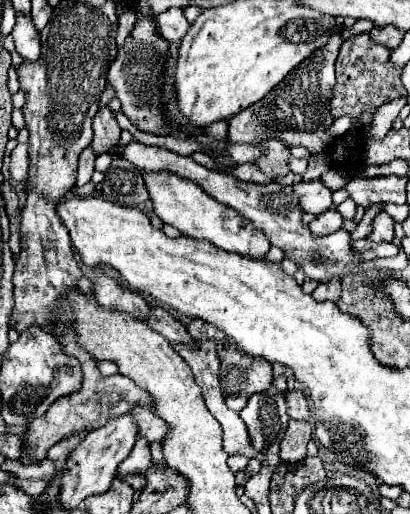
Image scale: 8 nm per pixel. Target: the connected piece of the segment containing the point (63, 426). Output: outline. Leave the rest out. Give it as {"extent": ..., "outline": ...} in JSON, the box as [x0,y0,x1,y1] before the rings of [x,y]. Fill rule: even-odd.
{"extent":[26,328,152,462],"outline":[[[68,328],[66,334],[56,334],[56,338],[66,346],[66,350],[70,354],[74,354],[80,364],[82,364],[82,372],[84,372],[84,382],[82,382],[82,390],[76,394],[70,394],[68,398],[60,398],[60,402],[54,402],[48,412],[40,418],[42,422],[30,422],[26,428],[26,446],[28,446],[28,456],[30,462],[42,462],[46,458],[46,452],[50,446],[54,446],[56,442],[60,442],[66,436],[74,436],[74,434],[82,434],[82,432],[90,432],[96,430],[100,426],[104,426],[108,420],[122,416],[124,412],[132,410],[134,404],[146,404],[152,406],[148,394],[144,394],[138,386],[134,386],[130,382],[130,378],[124,376],[102,376],[94,358],[80,350],[76,346],[76,334],[72,332],[72,328]]]}

